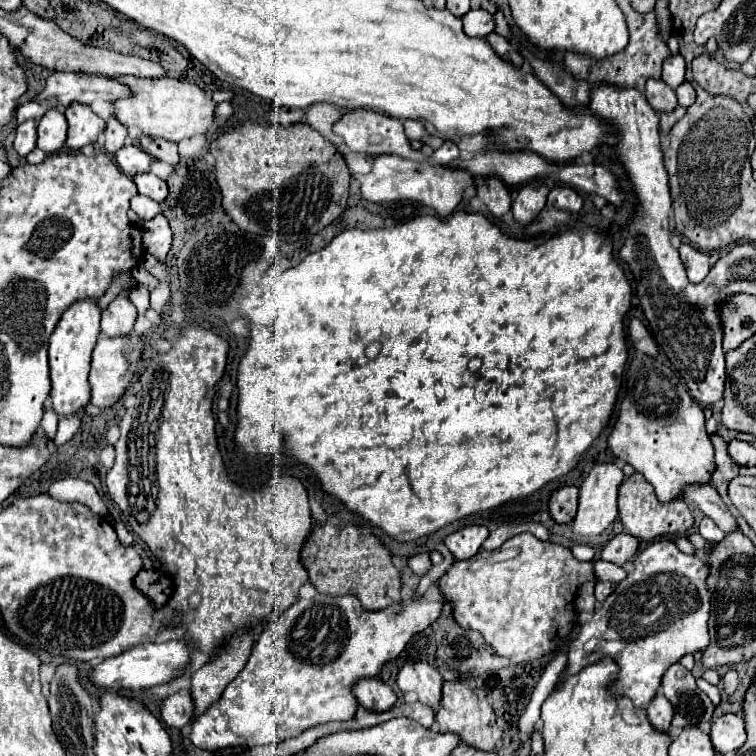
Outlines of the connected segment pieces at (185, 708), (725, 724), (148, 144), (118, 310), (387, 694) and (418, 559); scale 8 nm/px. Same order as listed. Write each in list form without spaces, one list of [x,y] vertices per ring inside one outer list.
[[[179,690],[165,698],[161,708],[161,718],[169,728],[185,728],[193,716],[193,700],[189,690]]]
[[[723,714],[711,724],[711,742],[717,752],[733,752],[745,744],[743,718],[737,714]]]
[[[143,136],[141,138],[141,148],[147,154],[151,154],[153,158],[157,158],[157,160],[163,160],[163,162],[169,162],[169,164],[177,164],[179,162],[179,152],[177,152],[177,144],[175,142]]]
[[[117,296],[101,312],[101,332],[107,336],[125,336],[133,330],[137,310],[127,296]]]
[[[369,678],[369,680],[361,680],[355,688],[353,688],[355,698],[359,700],[359,704],[367,710],[375,710],[375,712],[383,712],[389,710],[397,696],[395,692],[385,686],[379,678]]]
[[[417,554],[409,558],[409,568],[417,574],[417,576],[425,576],[431,570],[431,560],[429,554]]]

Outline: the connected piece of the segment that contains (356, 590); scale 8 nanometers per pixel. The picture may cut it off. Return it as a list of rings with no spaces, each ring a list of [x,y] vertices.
[[[331,516],[325,524],[317,524],[301,550],[301,562],[309,572],[311,584],[329,596],[353,594],[361,600],[365,610],[381,610],[391,604],[399,604],[399,572],[391,562],[389,552],[379,538],[363,534],[361,524],[341,522]]]

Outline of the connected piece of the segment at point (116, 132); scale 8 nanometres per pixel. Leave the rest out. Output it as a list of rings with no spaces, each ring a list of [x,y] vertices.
[[[111,116],[105,128],[105,150],[115,156],[115,152],[123,146],[125,136],[127,136],[127,128]]]

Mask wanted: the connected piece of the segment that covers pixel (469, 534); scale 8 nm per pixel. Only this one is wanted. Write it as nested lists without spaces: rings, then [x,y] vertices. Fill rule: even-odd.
[[[465,526],[455,534],[447,536],[445,546],[451,550],[451,554],[457,560],[467,560],[481,550],[481,544],[485,542],[487,536],[489,536],[489,530],[485,526]]]

